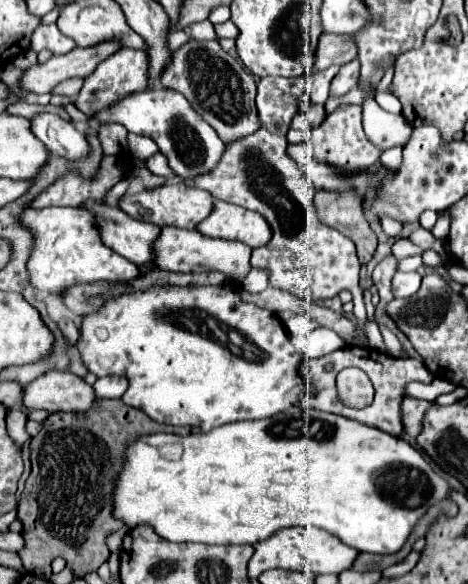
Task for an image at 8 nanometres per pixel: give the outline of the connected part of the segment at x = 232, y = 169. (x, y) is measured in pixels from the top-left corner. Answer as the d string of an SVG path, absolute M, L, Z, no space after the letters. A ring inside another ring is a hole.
M306 76L262 78L256 96L260 130L228 144L220 164L212 172L182 182L210 192L216 200L254 210L268 220L272 228L270 244L254 248L250 264L254 268L270 270L270 286L286 290L298 298L306 298L306 302L314 302L318 298L334 298L340 290L350 290L353 296L353 314L358 320L356 332L362 344L366 344L362 326L367 322L367 313L363 291L358 286L360 262L356 258L354 242L340 234L336 228L318 220L314 208L314 188L308 188L294 162L270 162L272 156L280 156L288 146L286 132L290 128L292 116L298 112L298 98L308 90L306 82Z

